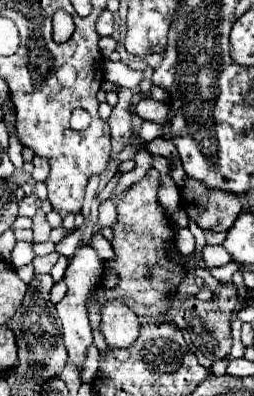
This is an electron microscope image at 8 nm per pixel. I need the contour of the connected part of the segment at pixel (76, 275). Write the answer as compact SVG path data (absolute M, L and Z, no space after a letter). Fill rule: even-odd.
M79 242L77 250L65 270L63 280L67 282L67 294L65 298L55 306L59 312L59 320L61 320L61 328L63 328L63 342L67 348L67 354L71 358L71 362L77 366L79 374L83 370L83 362L87 360L87 348L93 344L93 334L91 334L91 326L85 314L85 302L89 298L89 290L97 284L99 276L103 274L103 260L97 256L97 252L87 244L87 242Z

